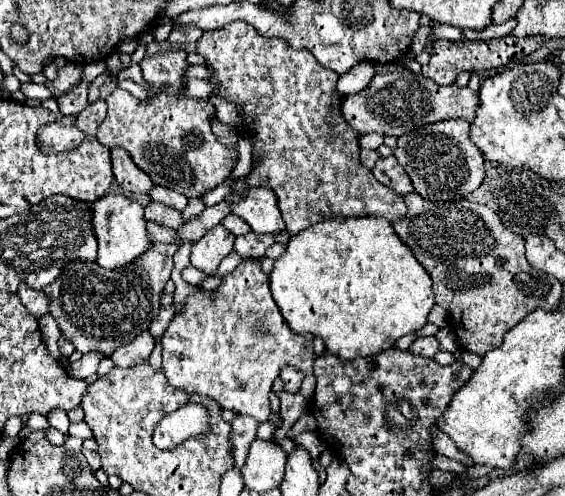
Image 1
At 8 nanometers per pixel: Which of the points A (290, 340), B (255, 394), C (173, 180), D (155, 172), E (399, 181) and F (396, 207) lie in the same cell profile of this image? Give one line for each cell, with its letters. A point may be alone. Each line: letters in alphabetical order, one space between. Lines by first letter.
A B
C D
E
F

